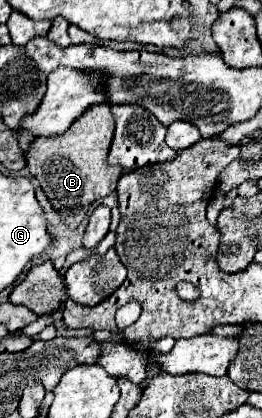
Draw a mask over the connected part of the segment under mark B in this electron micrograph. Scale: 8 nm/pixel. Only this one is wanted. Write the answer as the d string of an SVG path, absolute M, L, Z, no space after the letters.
M98 104L94 108L88 108L84 116L78 118L62 136L36 138L26 156L30 174L40 182L44 194L70 230L78 228L86 220L92 202L96 202L98 198L106 198L116 190L118 178L122 176L124 168L108 164L112 138L114 116L110 112L110 106Z

